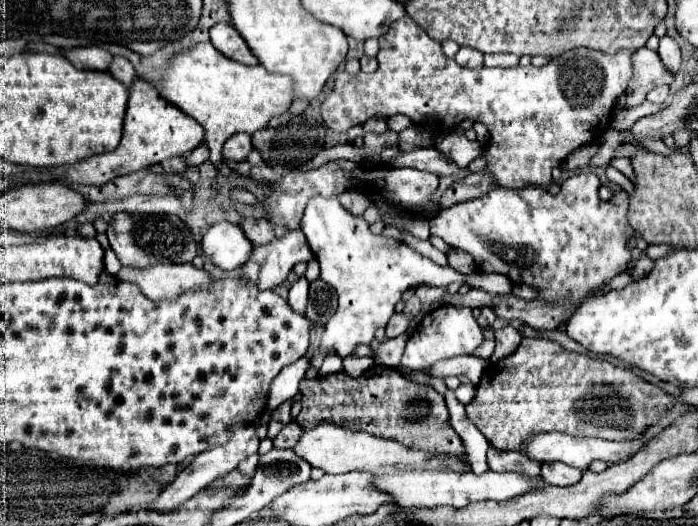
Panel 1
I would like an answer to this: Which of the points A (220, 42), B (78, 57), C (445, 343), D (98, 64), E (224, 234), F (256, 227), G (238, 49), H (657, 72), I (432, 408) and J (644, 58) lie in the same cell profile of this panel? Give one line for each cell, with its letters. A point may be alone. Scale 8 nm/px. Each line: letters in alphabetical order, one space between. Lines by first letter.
A G
B D
C
E
F
H J
I

